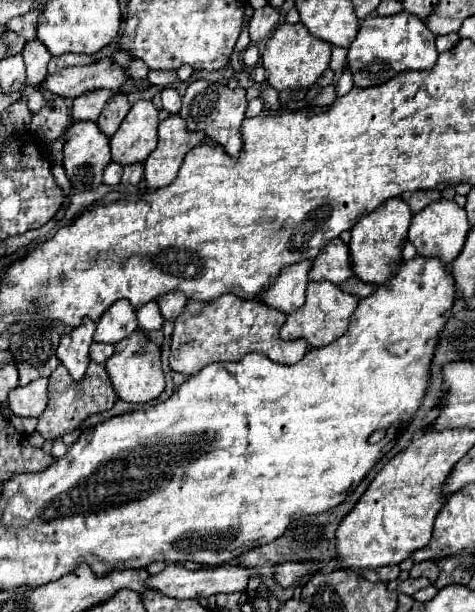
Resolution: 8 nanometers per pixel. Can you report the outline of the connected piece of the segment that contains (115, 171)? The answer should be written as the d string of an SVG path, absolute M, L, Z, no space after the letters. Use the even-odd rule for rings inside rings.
M111 161L105 171L103 171L103 183L105 185L117 185L121 181L121 175L123 175L123 165Z

